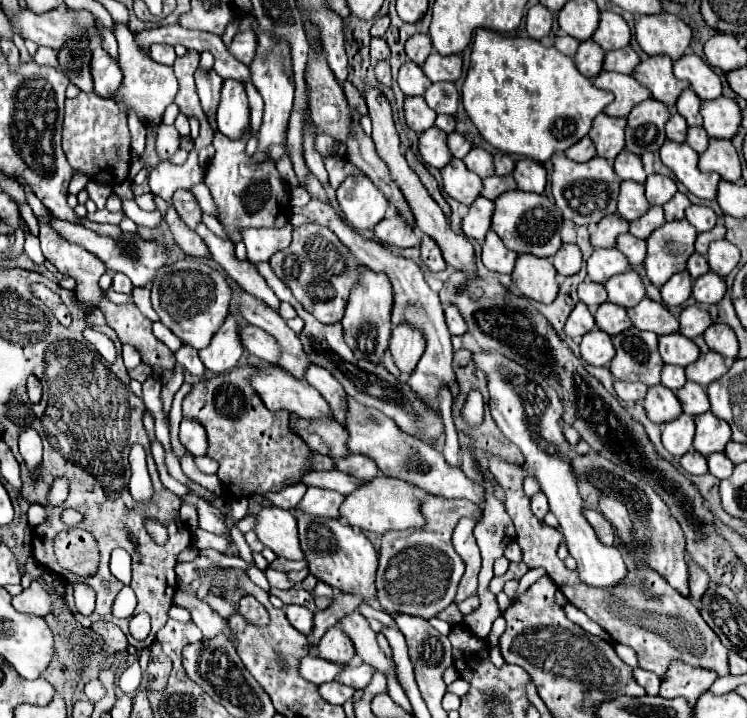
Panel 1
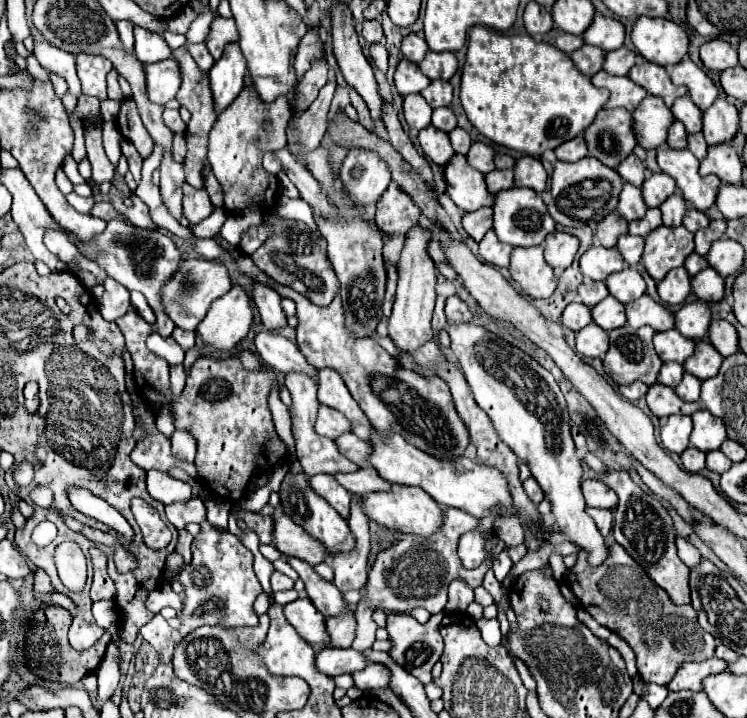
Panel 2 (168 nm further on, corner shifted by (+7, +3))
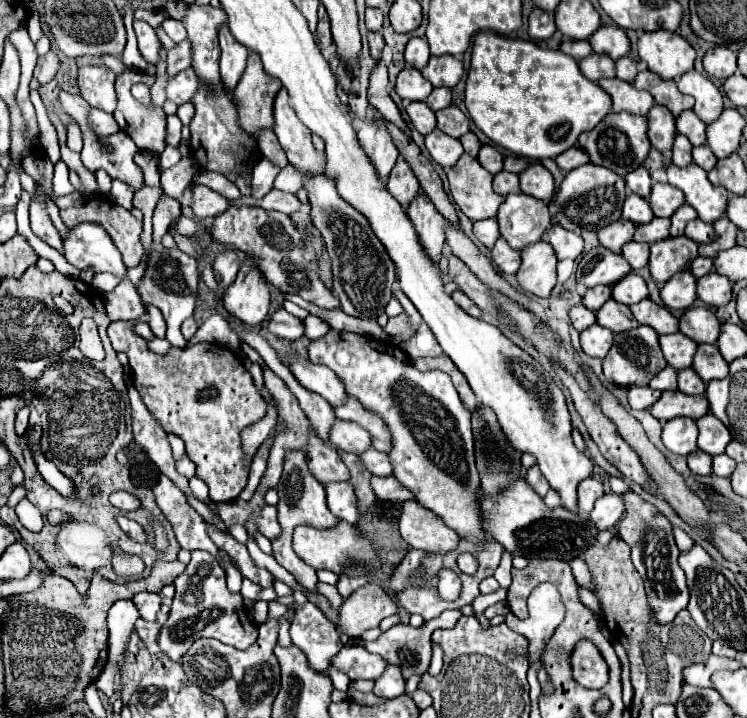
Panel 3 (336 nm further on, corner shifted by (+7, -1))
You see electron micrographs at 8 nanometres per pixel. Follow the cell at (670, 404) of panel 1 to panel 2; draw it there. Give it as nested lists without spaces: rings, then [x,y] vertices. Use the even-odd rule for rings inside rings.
[[[654,383],[648,393],[646,393],[646,403],[650,407],[650,411],[656,415],[656,417],[670,417],[670,415],[676,415],[676,413],[682,413],[682,415],[692,415],[694,411],[702,409],[700,403],[684,403],[672,387],[664,387],[660,383]]]

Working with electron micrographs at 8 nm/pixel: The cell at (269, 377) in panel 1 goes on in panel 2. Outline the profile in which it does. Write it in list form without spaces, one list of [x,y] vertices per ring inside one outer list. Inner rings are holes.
[[[320,405],[318,407],[314,429],[316,429],[318,435],[330,437],[330,439],[336,439],[344,431],[350,431],[348,419],[344,415],[340,415],[340,411],[336,411],[332,407],[326,407],[326,405]]]

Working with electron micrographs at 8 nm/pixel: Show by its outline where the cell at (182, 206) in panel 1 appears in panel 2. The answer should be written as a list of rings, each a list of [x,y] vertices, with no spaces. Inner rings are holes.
[[[184,183],[182,193],[184,193],[184,201],[182,201],[184,217],[190,221],[190,225],[200,223],[202,219],[206,219],[212,213],[214,207],[210,203],[206,189],[194,189],[188,183]]]

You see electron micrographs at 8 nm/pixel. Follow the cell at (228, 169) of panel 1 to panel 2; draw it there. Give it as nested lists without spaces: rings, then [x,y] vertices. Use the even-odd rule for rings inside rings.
[[[248,75],[244,79],[244,83],[246,83],[246,87],[240,91],[240,95],[234,99],[234,103],[230,107],[226,107],[218,115],[218,119],[216,119],[216,123],[214,123],[212,131],[210,131],[208,161],[210,161],[212,173],[216,175],[220,187],[222,187],[222,193],[224,193],[224,209],[226,211],[244,211],[244,207],[246,209],[248,207],[250,209],[256,207],[256,209],[260,209],[260,211],[266,213],[266,211],[270,211],[270,209],[276,207],[278,197],[280,197],[280,193],[278,193],[280,187],[278,187],[278,181],[274,179],[274,175],[268,173],[268,171],[264,171],[264,167],[262,167],[262,153],[264,151],[272,151],[272,149],[286,147],[286,125],[288,125],[288,121],[292,117],[292,107],[290,107],[288,97],[276,99],[276,103],[272,103],[272,107],[264,107],[264,103],[260,103],[260,99],[256,99],[256,91],[254,91],[252,81],[248,79]],[[262,121],[274,123],[270,133],[266,133],[262,129]]]

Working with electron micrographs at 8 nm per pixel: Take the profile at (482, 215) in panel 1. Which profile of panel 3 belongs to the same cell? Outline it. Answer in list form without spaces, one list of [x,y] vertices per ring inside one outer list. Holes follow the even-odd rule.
[[[486,219],[486,221],[480,221],[480,223],[474,223],[474,235],[488,249],[492,249],[494,243],[496,243],[496,239],[500,237],[500,233],[498,233],[498,221],[496,219]]]

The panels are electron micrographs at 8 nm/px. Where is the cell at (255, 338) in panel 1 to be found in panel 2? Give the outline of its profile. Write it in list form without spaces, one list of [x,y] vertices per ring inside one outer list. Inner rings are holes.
[[[260,331],[254,337],[254,345],[258,355],[262,357],[262,361],[272,367],[274,371],[308,371],[312,375],[312,379],[316,379],[316,369],[312,365],[306,363],[304,355],[300,353],[300,349],[288,341],[286,337],[282,337],[276,331]]]

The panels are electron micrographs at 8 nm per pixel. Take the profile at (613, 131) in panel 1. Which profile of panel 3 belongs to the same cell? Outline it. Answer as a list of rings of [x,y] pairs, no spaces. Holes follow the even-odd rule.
[[[610,113],[592,131],[580,135],[580,147],[590,155],[590,161],[594,165],[608,167],[610,171],[624,177],[628,171],[640,167],[652,149],[646,131],[648,131],[646,117],[636,117],[628,113]]]

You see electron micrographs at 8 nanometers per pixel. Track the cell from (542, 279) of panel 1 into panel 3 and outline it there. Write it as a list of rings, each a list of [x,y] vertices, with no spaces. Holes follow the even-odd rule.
[[[546,239],[530,243],[522,249],[522,267],[516,273],[524,291],[548,297],[556,285],[556,251]]]

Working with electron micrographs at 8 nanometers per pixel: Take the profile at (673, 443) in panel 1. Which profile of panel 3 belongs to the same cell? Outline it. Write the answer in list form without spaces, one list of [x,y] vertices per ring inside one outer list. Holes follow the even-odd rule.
[[[670,419],[662,429],[662,443],[676,455],[690,455],[698,449],[696,445],[698,427],[694,419]]]

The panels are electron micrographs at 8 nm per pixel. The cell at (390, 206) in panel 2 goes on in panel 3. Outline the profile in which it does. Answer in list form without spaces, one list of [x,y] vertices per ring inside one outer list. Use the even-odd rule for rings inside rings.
[[[400,155],[398,161],[396,161],[396,167],[392,169],[390,173],[390,179],[388,179],[388,191],[400,201],[400,205],[406,209],[408,207],[408,201],[412,201],[420,189],[420,183],[414,175],[414,171],[410,169],[410,165],[406,163],[406,159]]]

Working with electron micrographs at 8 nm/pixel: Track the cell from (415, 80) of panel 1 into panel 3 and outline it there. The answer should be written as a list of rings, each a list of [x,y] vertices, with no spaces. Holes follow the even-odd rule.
[[[414,67],[402,69],[396,81],[396,93],[406,101],[424,101],[432,89],[434,87]]]

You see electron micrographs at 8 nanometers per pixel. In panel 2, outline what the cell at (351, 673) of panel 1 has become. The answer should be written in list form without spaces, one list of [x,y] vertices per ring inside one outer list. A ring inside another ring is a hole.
[[[368,663],[362,671],[352,673],[352,679],[354,679],[354,685],[362,691],[386,687],[388,685],[388,669],[380,667],[380,663]]]

